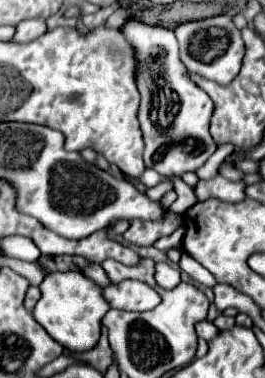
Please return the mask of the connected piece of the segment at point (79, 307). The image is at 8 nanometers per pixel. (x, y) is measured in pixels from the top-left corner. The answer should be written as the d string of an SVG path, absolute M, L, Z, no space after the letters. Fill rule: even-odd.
M80 270L52 272L40 284L42 298L34 308L34 318L44 326L44 330L70 352L86 352L98 344L102 318L110 310L108 302L102 298L102 288L90 278L84 278Z

